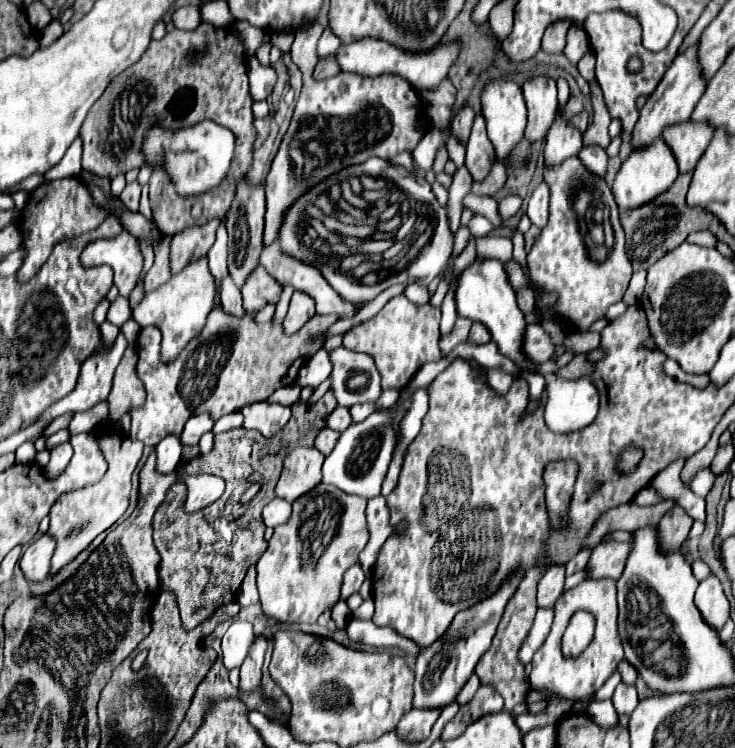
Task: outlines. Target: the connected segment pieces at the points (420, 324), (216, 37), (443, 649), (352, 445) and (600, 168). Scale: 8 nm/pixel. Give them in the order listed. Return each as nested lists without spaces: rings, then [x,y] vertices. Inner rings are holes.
[[[404,295],[390,299],[372,319],[354,325],[344,333],[344,347],[374,357],[382,375],[382,389],[400,389],[428,361],[442,361],[440,351],[440,309],[432,305],[414,305]]]
[[[200,23],[194,31],[168,31],[160,41],[152,41],[148,45],[148,51],[140,57],[140,61],[136,61],[132,67],[128,67],[128,71],[112,79],[112,85],[108,85],[104,95],[92,105],[90,115],[92,113],[98,115],[98,129],[94,123],[90,125],[90,131],[86,125],[86,131],[80,133],[84,139],[82,163],[90,169],[98,167],[96,173],[110,179],[144,163],[140,145],[144,129],[152,123],[160,123],[164,127],[188,127],[210,119],[234,131],[236,157],[232,161],[228,177],[222,181],[220,187],[200,197],[202,215],[198,219],[192,217],[192,199],[178,197],[172,191],[172,183],[166,173],[156,171],[150,177],[152,217],[164,233],[176,235],[176,231],[182,231],[184,227],[204,225],[208,223],[208,219],[224,219],[224,215],[228,213],[228,205],[232,205],[232,199],[236,197],[236,183],[244,179],[252,167],[256,141],[252,95],[246,75],[246,53],[244,45],[230,27],[222,29]],[[190,47],[198,51],[198,57],[194,61],[184,59]]]
[[[516,573],[510,579],[506,579],[504,585],[492,597],[484,599],[482,603],[476,603],[474,607],[466,611],[460,611],[454,617],[450,629],[436,643],[422,649],[422,653],[416,659],[416,669],[414,669],[416,671],[416,681],[414,681],[414,707],[416,709],[424,709],[424,707],[442,709],[458,697],[458,693],[462,691],[462,687],[474,673],[478,659],[484,655],[484,651],[488,651],[492,637],[496,633],[496,627],[500,623],[500,617],[504,613],[504,607],[508,599],[514,595],[518,583],[520,583],[520,575]]]
[[[374,411],[364,419],[362,423],[352,423],[346,431],[340,433],[340,439],[334,447],[334,451],[326,457],[322,467],[322,481],[328,485],[334,485],[342,489],[348,495],[358,495],[364,499],[372,499],[380,495],[382,479],[388,471],[392,451],[398,443],[396,431],[394,431],[394,417],[396,411]]]
[[[588,145],[580,151],[578,159],[584,163],[584,167],[588,167],[588,171],[592,171],[598,177],[606,175],[606,165],[608,165],[608,155],[600,145]]]

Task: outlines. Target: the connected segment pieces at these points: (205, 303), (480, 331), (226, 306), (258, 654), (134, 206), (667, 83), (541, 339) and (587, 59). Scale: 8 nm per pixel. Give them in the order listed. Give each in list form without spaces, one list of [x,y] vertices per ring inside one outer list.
[[[202,257],[198,261],[188,263],[178,275],[170,277],[168,283],[160,285],[152,293],[146,293],[144,299],[132,309],[132,317],[140,323],[140,327],[154,325],[162,331],[162,359],[170,363],[184,351],[184,347],[200,335],[208,313],[212,311],[212,299],[214,299],[214,277],[208,271],[208,259]]]
[[[474,323],[472,329],[470,329],[470,337],[468,337],[468,341],[476,343],[476,345],[480,345],[480,343],[488,343],[488,341],[490,341],[490,333],[488,333],[488,329],[486,329],[482,323]]]
[[[226,277],[222,281],[222,285],[220,285],[220,297],[222,297],[222,309],[226,313],[230,313],[232,317],[244,317],[246,315],[242,299],[240,299],[240,289],[232,283],[230,277]]]
[[[256,637],[256,643],[252,645],[246,661],[240,667],[240,691],[252,693],[260,689],[262,685],[262,661],[266,653],[266,641],[264,637]]]
[[[134,181],[130,185],[126,185],[126,189],[120,193],[120,199],[126,203],[126,207],[130,211],[138,211],[138,201],[140,201],[140,183]]]
[[[692,45],[686,53],[678,55],[672,65],[668,67],[668,71],[664,73],[664,79],[658,83],[656,91],[648,97],[646,105],[642,107],[640,111],[640,119],[632,131],[632,149],[644,149],[648,147],[650,143],[654,143],[656,139],[662,137],[664,133],[664,127],[670,127],[670,125],[676,125],[676,123],[684,123],[690,119],[698,99],[702,97],[704,89],[706,89],[706,81],[704,77],[700,75],[700,67],[696,65],[696,45]]]
[[[538,323],[526,325],[524,341],[522,341],[522,353],[532,363],[544,363],[552,357],[554,345],[550,343],[550,337],[546,335],[546,331]]]
[[[592,51],[587,52],[579,61],[577,67],[584,79],[588,82],[595,79],[595,57]]]

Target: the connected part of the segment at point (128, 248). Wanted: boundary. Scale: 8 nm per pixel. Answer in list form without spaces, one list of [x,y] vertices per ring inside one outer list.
[[[124,229],[112,239],[96,239],[88,243],[80,255],[80,263],[84,267],[110,265],[114,271],[114,285],[120,289],[122,297],[128,297],[142,273],[144,255],[138,239]]]

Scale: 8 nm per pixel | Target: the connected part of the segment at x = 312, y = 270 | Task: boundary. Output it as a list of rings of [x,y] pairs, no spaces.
[[[276,243],[268,245],[262,251],[260,263],[282,285],[292,285],[296,291],[308,293],[316,301],[316,313],[320,315],[332,313],[342,319],[352,319],[356,315],[356,305],[340,299],[338,293],[332,291],[332,287],[328,285],[328,281],[320,275],[316,267],[290,259],[288,255],[280,251]]]

